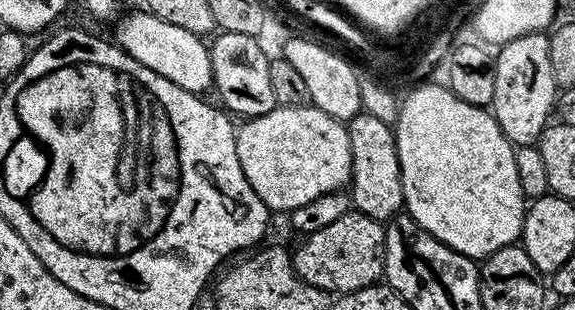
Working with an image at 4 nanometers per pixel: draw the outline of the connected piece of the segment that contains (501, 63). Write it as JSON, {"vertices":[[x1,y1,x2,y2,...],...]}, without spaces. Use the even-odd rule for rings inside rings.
{"vertices":[[543,32,523,34,498,47,493,61,495,79,489,109,511,143,515,146,534,146,541,132,552,121,551,109,557,106,555,69,553,64,549,64,549,37]]}

